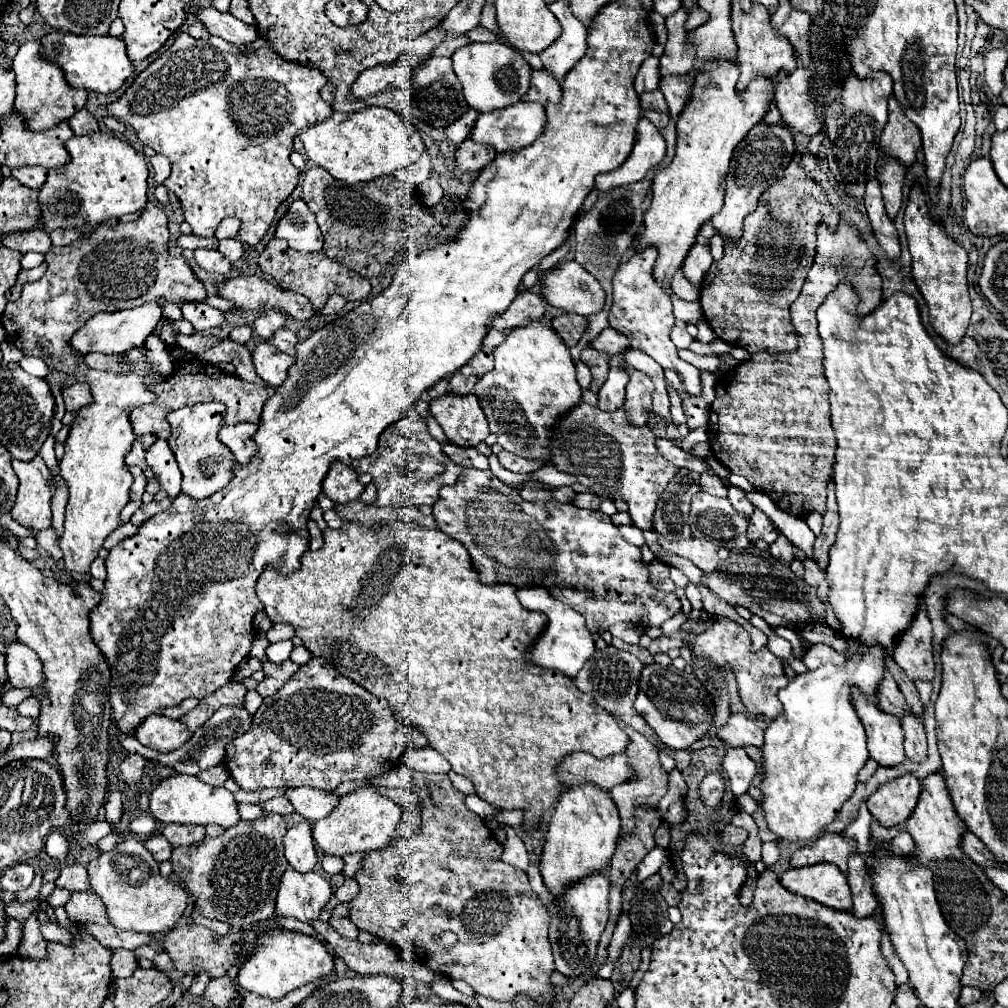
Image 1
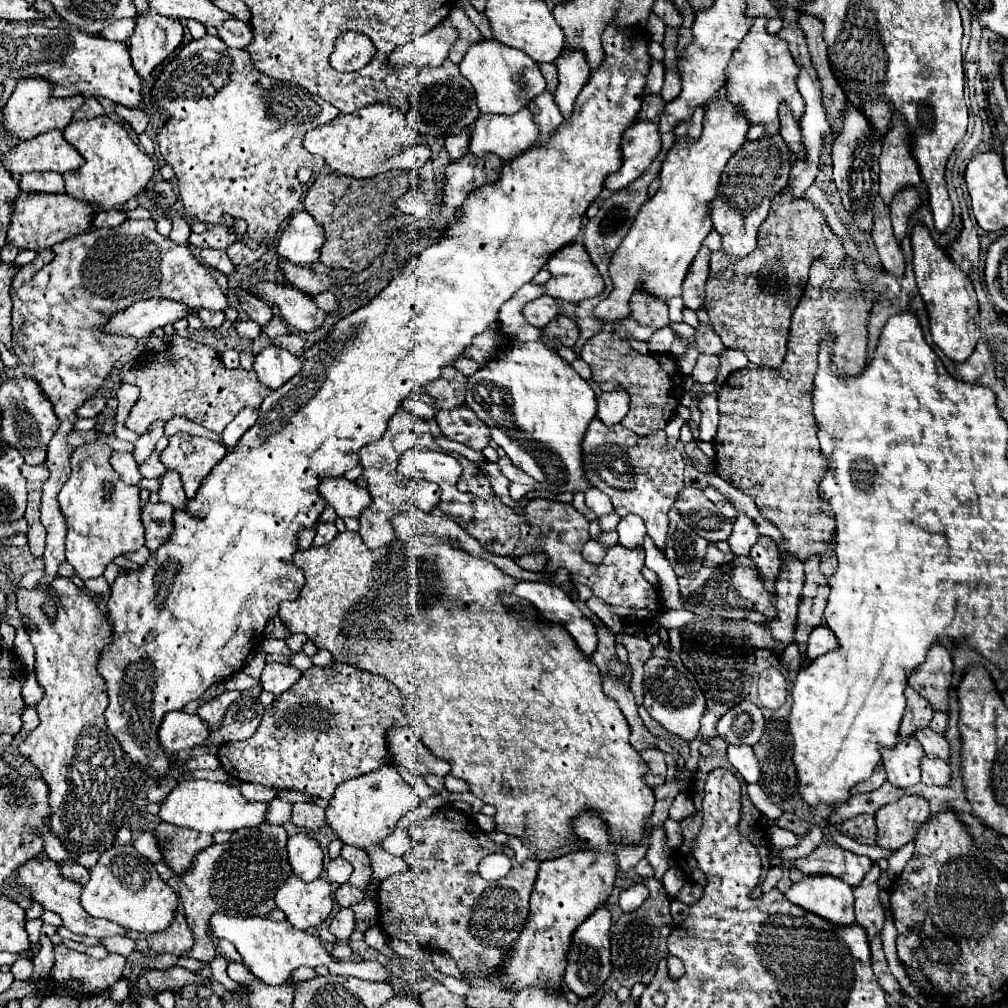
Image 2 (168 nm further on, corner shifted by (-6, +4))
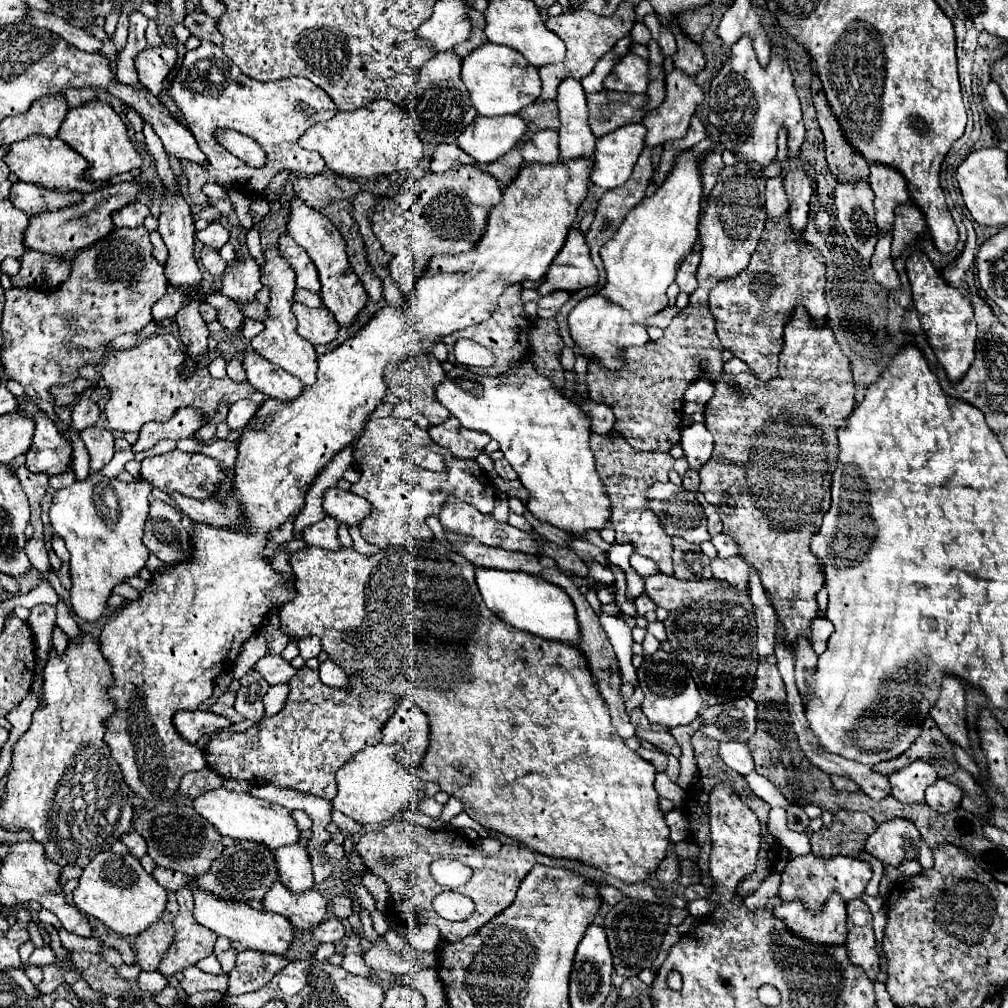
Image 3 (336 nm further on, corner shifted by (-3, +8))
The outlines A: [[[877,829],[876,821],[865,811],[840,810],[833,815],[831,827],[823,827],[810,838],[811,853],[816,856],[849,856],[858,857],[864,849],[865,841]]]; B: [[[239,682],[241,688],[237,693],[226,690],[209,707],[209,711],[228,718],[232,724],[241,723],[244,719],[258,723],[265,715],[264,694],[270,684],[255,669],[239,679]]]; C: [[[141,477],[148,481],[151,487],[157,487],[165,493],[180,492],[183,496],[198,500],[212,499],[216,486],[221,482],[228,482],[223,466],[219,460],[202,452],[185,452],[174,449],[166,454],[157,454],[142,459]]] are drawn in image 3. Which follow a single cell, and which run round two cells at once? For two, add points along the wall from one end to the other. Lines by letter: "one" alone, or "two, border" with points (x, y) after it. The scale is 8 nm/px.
A: one
B: two, border (236, 693), (233, 708), (244, 718)
C: one

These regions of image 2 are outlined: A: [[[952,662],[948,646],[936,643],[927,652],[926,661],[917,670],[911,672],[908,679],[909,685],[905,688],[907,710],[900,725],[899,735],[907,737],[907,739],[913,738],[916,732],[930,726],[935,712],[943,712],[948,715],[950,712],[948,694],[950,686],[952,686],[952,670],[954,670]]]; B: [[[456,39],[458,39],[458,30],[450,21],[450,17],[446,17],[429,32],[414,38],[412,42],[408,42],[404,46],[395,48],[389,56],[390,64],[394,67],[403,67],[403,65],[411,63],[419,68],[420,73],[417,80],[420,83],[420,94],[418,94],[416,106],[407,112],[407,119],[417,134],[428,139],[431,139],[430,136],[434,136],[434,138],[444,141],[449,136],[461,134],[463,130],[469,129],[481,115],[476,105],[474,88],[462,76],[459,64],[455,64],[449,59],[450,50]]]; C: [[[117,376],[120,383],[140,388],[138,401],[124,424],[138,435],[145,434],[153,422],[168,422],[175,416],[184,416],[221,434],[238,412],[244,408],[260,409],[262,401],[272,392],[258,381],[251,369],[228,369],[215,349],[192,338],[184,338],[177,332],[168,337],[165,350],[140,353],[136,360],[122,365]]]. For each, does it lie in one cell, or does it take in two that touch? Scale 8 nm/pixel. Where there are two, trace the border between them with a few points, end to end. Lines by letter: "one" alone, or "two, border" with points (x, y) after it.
A: two, border (909, 686), (917, 691), (935, 711)
B: two, border (448, 59), (437, 66), (419, 68)
C: one

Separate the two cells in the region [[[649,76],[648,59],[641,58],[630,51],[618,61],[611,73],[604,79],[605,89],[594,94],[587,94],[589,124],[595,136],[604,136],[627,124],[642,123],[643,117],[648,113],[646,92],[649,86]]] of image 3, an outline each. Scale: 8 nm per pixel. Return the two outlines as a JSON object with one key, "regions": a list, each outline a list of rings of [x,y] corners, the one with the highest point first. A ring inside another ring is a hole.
{"regions":[[[[633,52],[625,54],[604,79],[607,90],[629,93],[646,93],[649,86],[650,64]]],[[[603,89],[587,94],[589,124],[595,136],[601,137],[622,126],[642,123],[647,115],[646,93],[618,92]]]]}

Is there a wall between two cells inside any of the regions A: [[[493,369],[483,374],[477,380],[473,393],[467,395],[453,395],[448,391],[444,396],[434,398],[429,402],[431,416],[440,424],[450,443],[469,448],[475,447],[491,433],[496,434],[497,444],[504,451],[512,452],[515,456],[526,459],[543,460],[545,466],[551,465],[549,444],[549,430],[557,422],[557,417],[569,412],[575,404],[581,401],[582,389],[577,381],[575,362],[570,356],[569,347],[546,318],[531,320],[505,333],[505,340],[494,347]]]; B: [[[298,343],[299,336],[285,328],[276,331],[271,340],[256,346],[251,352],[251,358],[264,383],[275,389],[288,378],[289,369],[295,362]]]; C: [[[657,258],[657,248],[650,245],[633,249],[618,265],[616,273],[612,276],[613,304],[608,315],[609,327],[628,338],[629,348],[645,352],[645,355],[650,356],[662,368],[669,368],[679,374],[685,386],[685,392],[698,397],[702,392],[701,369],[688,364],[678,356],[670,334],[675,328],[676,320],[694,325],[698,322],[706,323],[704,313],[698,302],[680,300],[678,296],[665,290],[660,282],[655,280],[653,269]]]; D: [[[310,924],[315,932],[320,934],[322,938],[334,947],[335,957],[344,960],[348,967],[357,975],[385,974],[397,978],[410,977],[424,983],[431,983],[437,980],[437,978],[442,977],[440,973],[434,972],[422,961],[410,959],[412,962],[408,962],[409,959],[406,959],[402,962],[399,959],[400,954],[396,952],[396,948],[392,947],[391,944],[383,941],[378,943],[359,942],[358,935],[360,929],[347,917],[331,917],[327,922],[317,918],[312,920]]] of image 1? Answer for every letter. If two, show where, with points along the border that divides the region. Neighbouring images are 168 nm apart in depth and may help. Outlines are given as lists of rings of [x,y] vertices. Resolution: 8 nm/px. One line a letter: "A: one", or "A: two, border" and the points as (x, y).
A: two, border (473, 393), (484, 412), (488, 428), (491, 432)
B: two, border (267, 340), (281, 351), (294, 357)
C: two, border (671, 292), (672, 312), (676, 319)
D: two, border (329, 921), (341, 936), (357, 939)

